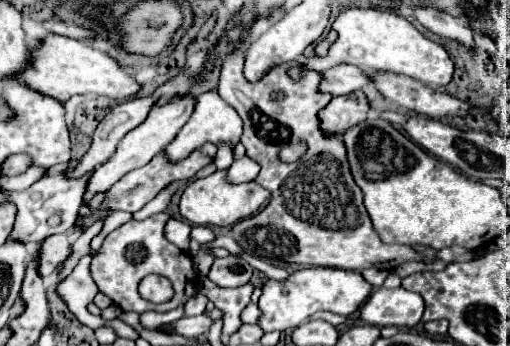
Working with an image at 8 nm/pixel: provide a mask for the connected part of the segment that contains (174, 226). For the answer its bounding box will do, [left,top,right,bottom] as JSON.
[166,218,192,252]

